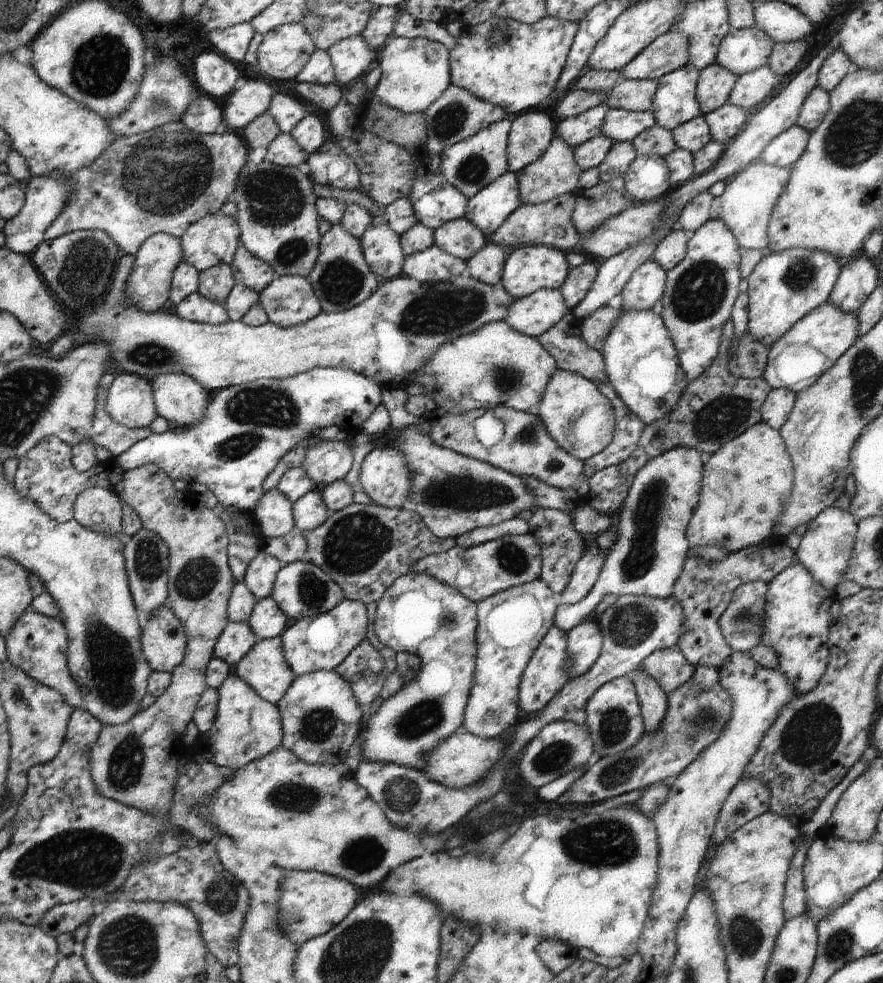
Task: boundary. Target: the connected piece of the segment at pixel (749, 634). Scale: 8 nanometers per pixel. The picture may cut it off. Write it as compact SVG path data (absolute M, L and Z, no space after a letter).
M750 581L740 584L738 588L734 589L733 597L724 610L724 614L720 615L721 632L733 652L749 654L755 646L762 644L762 632L764 632L762 622L766 621L766 616L764 616L766 590L768 590L768 585L764 581Z

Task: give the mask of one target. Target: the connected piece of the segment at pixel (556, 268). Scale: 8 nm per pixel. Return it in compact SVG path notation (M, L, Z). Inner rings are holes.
M528 245L517 248L508 256L504 263L501 285L514 300L526 298L540 289L559 290L568 276L568 261L566 253L544 245Z

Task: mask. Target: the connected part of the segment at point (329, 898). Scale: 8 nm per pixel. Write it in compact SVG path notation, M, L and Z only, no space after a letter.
M289 870L278 888L278 926L290 942L299 945L318 938L332 930L358 902L358 890L351 882L322 874L315 870L306 872Z

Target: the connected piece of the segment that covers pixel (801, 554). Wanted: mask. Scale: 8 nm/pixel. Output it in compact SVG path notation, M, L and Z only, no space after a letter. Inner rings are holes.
M830 507L825 508L807 525L800 545L795 550L796 562L802 564L804 568L807 568L808 572L826 590L834 591L836 586L844 580L844 572L846 572L851 550L854 548L854 543L856 542L857 522L847 510Z

